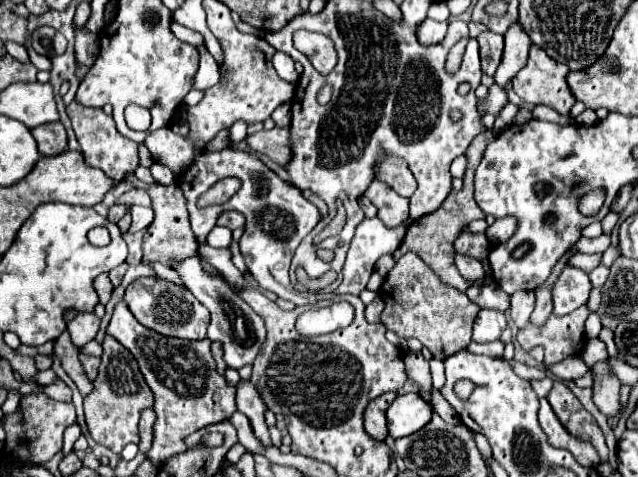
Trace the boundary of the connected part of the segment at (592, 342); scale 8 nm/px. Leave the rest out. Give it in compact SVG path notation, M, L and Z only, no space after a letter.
M599 338L586 339L580 358L588 364L588 368L592 368L596 362L604 360L606 356L608 356L608 352L606 352L606 344L604 342Z

